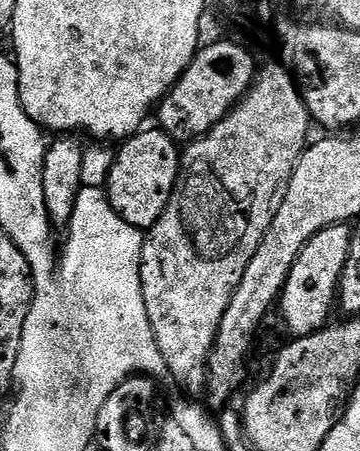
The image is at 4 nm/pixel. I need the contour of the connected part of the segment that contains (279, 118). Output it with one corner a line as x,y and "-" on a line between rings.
283,64
267,66
264,70
262,67
256,73
255,83
247,91
247,95
220,122
208,134
202,134
201,137
194,139
182,151
179,183
175,186
175,191
165,208
165,212
159,217
157,224
151,227
143,243
141,284
145,296
145,308
149,312
149,320
155,333
155,339
161,348
162,365
173,372
173,376
178,380
185,395
199,396
206,391
207,361
211,356
215,337
221,328
221,318
225,316
225,308
229,308
229,300
233,300
233,292
237,292
237,284
241,284
241,276
245,276
245,268
249,268
249,260
253,260
257,248
261,248
261,240
265,240
265,232
269,232
269,224
273,224
273,216
277,216
277,208
281,208
281,200
285,200
285,192
295,171
295,165
298,164
300,156
303,155
304,150
309,145
307,133
310,132
311,126
313,127
313,119
307,113
307,105
303,103
303,96
294,73

